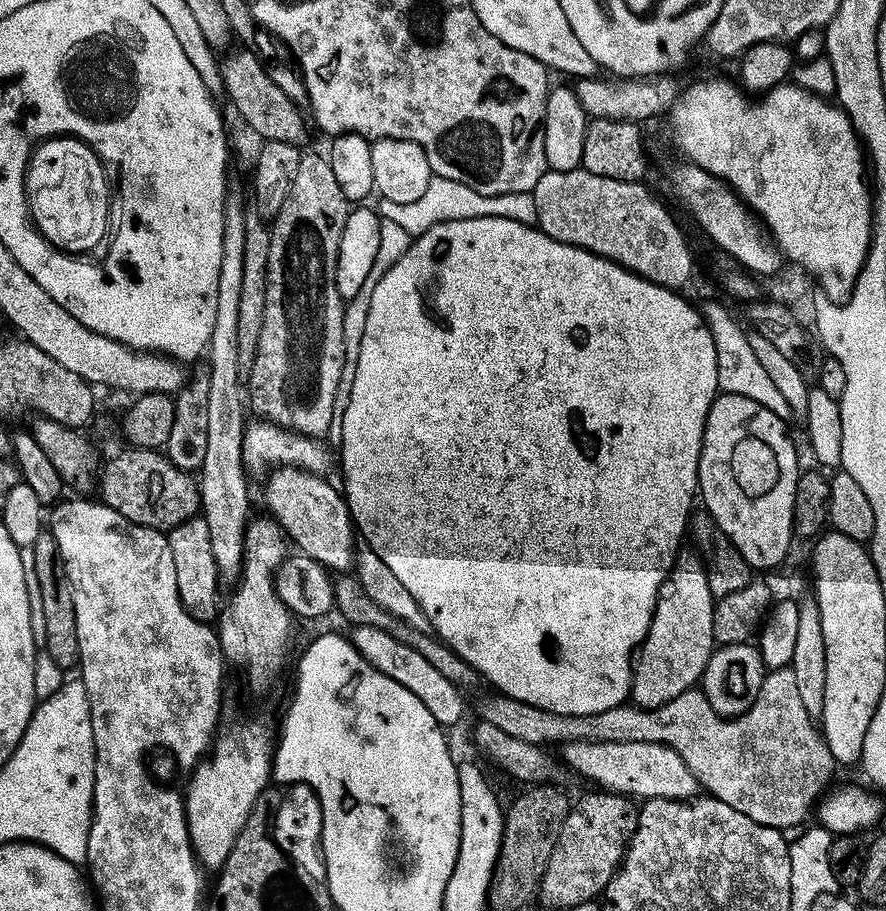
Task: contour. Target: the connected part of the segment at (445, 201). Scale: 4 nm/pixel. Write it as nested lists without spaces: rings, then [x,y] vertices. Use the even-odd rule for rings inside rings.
[[[433,175],[430,186],[414,202],[399,204],[381,199],[378,204],[378,211],[385,220],[398,222],[408,232],[408,235],[415,238],[436,224],[447,220],[465,220],[466,218],[482,218],[483,216],[512,216],[513,197],[491,196],[490,194],[478,194],[478,190],[470,190],[462,182],[454,182],[454,178],[442,178]]]

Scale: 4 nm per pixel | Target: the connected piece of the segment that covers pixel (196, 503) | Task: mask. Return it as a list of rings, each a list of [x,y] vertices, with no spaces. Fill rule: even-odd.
[[[128,446],[125,449],[99,469],[99,499],[103,503],[122,514],[124,520],[157,528],[165,534],[201,511],[200,485],[191,471],[179,469],[168,455],[155,448]]]

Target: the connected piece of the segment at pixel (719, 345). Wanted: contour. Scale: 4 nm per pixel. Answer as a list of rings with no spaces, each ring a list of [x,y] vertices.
[[[708,300],[702,304],[704,321],[708,323],[710,334],[714,338],[714,350],[716,351],[716,361],[718,362],[718,382],[720,392],[730,392],[732,394],[742,394],[746,398],[754,398],[768,410],[774,410],[774,414],[782,417],[789,415],[786,398],[782,398],[778,386],[774,386],[774,381],[770,379],[770,374],[762,370],[762,362],[758,362],[757,355],[748,341],[748,332],[740,329],[732,321],[732,316],[716,300]]]

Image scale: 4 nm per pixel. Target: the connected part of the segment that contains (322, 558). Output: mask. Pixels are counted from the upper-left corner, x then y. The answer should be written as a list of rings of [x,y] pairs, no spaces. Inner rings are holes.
[[[280,466],[268,480],[268,508],[283,528],[285,536],[303,555],[314,558],[325,568],[348,574],[354,568],[354,549],[358,533],[352,523],[348,501],[341,489],[324,481],[323,475],[302,468]]]

